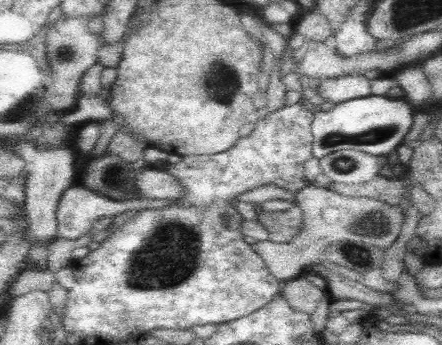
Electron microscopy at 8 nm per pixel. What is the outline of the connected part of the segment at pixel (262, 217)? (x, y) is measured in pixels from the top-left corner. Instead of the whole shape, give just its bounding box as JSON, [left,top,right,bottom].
[257,204,304,244]

